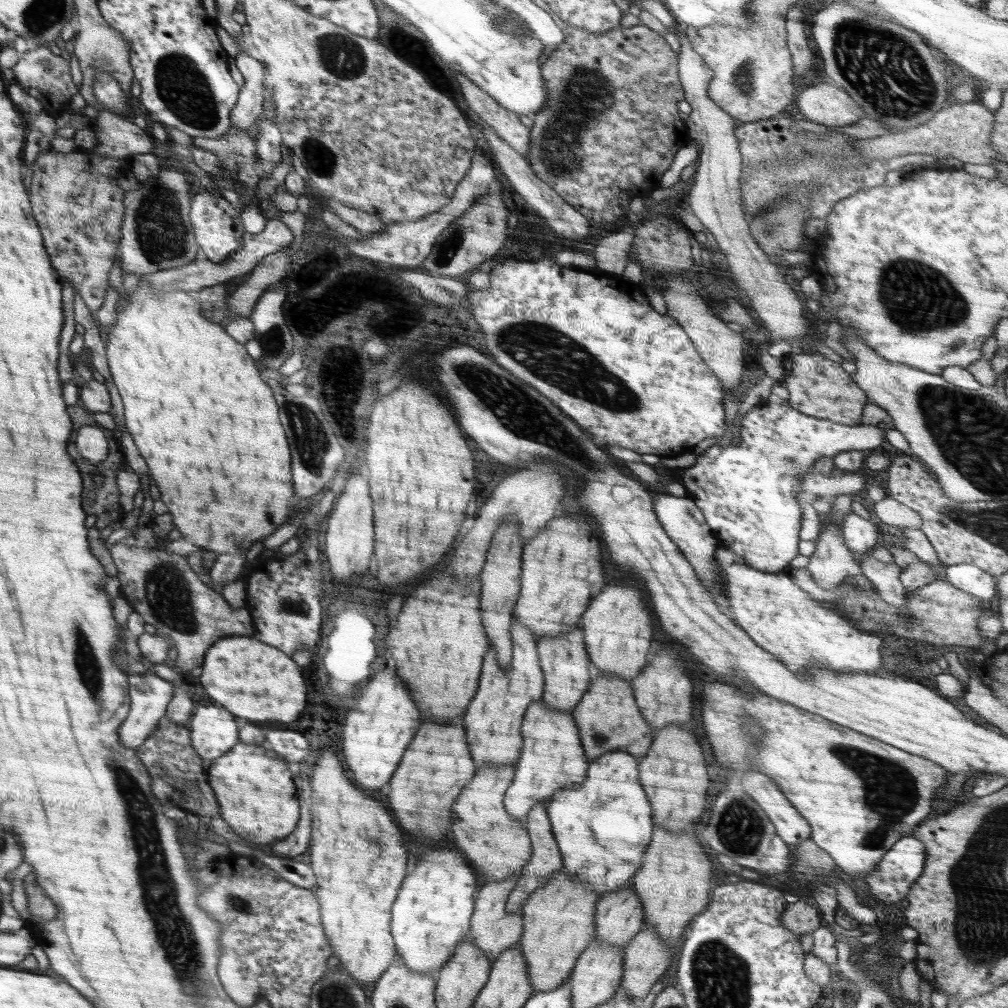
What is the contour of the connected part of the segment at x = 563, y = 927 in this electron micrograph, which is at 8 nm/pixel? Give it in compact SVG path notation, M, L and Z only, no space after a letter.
M564 866L534 891L522 906L523 934L519 940L522 955L528 963L532 993L552 991L571 977L580 953L595 939L596 903L601 896L589 884L575 882Z

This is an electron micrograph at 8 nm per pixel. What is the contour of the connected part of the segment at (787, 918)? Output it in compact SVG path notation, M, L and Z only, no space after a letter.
M806 900L788 904L780 921L788 931L800 937L812 934L823 923L816 903L807 903Z

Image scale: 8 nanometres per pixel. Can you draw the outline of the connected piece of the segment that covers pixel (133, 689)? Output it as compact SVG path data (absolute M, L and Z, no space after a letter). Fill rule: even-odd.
M150 672L144 674L130 673L128 675L130 710L128 710L126 720L118 728L119 742L124 746L132 746L134 749L142 746L158 730L158 722L162 716L165 716L168 703L172 700L172 694L174 694L174 687L168 680L164 680L160 676L156 676L156 674L150 674Z

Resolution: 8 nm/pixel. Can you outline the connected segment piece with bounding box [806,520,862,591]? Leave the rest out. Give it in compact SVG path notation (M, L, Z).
M837 520L828 524L815 541L816 551L806 570L822 590L835 590L848 576L862 575L856 556L844 545Z

